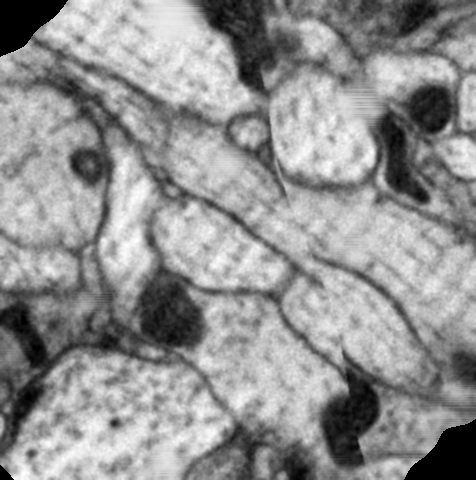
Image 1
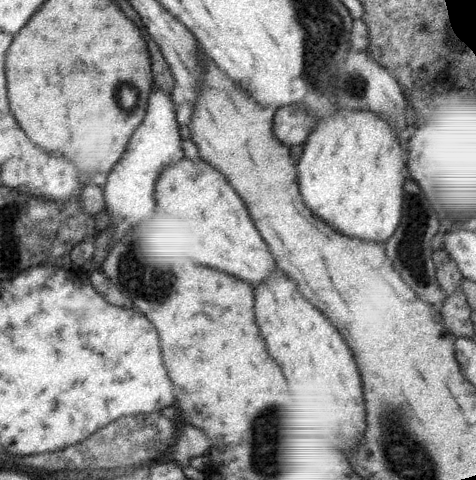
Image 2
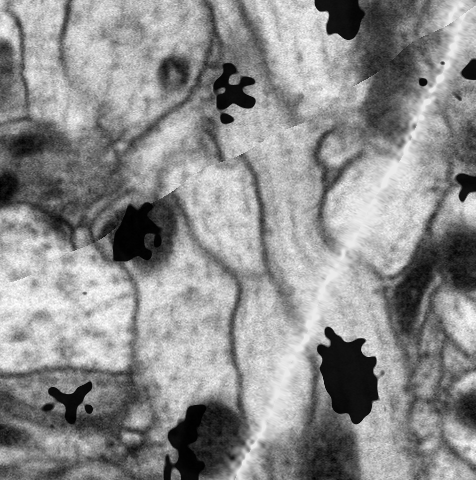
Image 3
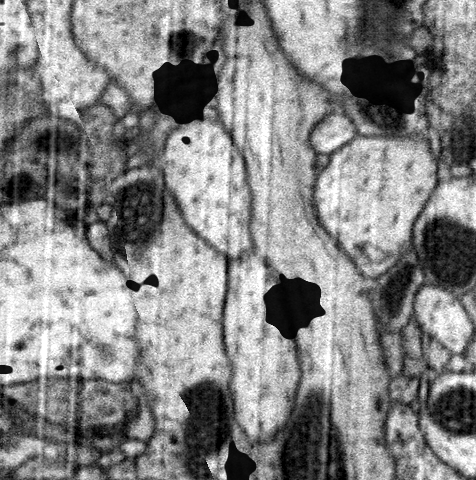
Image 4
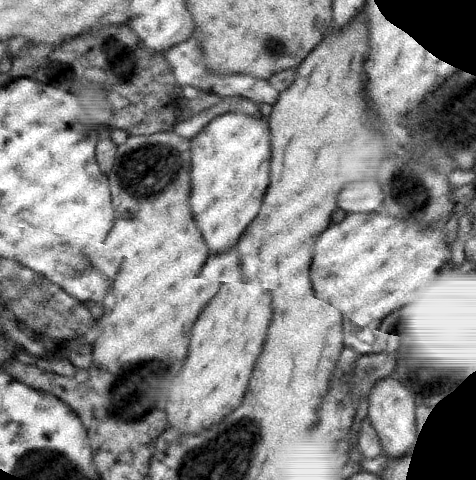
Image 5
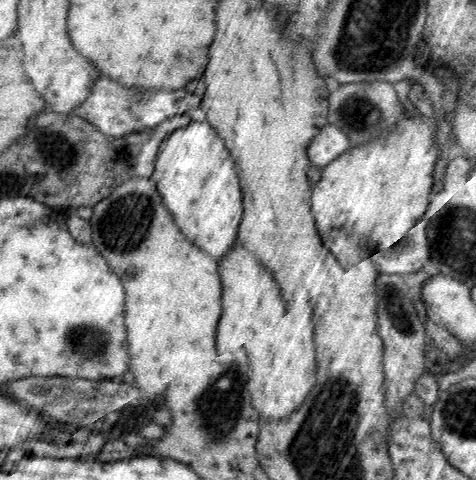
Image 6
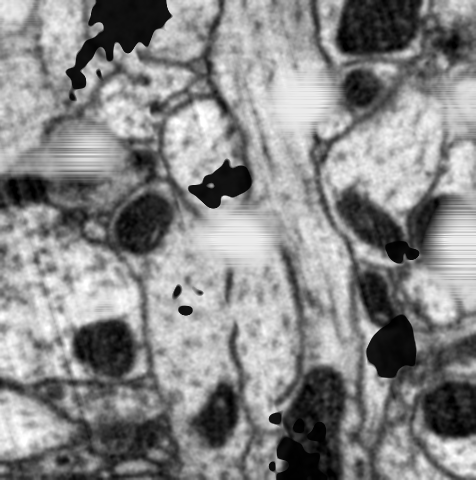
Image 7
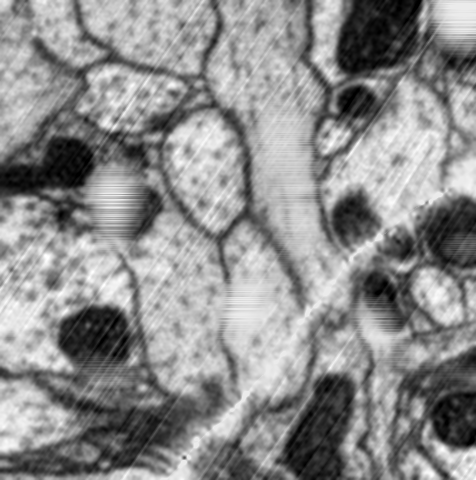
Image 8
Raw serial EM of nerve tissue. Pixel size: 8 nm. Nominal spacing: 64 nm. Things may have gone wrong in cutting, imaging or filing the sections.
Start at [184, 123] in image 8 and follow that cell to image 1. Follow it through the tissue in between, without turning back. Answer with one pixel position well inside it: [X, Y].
[198, 241]

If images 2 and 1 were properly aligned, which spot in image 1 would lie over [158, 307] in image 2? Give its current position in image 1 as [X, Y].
[191, 346]

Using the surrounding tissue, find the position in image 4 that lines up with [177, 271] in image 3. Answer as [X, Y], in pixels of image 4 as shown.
[167, 259]

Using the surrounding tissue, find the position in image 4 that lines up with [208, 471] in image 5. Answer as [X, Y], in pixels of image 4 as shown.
[304, 450]

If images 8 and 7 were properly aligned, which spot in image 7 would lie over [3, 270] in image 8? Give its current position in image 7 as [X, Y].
[13, 278]

